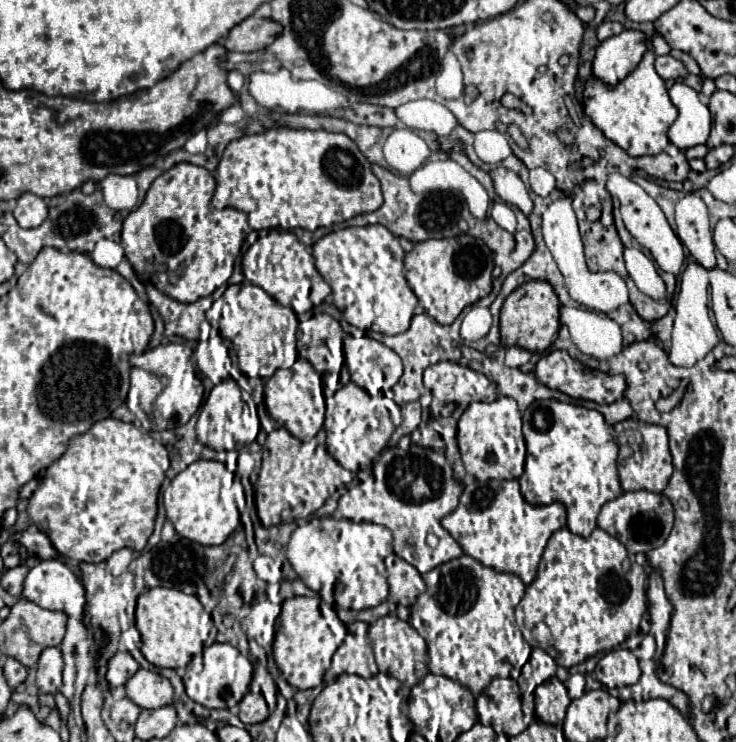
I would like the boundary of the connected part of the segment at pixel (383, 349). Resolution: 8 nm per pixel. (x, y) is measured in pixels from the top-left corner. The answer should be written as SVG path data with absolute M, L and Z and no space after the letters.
M345 336L343 354L345 354L345 366L349 368L351 380L357 386L365 388L369 392L369 396L373 396L373 398L383 398L383 396L391 398L393 396L391 388L399 382L399 378L403 374L403 366L401 366L401 358L391 348L387 348L385 344L369 338L369 336L363 336L363 338Z

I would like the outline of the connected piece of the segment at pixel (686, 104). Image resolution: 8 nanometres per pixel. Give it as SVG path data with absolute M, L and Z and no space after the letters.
M675 82L669 90L669 98L677 108L679 116L675 124L669 128L669 140L679 148L687 150L697 144L705 144L711 130L711 114L705 104L701 104L699 94L685 86L683 82Z

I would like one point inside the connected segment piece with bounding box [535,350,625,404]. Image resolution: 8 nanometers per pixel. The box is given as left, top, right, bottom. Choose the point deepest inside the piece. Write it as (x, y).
(558, 370)

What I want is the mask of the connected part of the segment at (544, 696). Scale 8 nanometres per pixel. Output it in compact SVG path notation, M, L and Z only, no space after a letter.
M555 676L535 688L535 714L545 724L561 726L569 704L571 704L571 698L567 694L567 688Z

